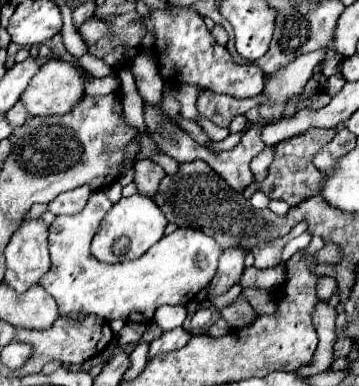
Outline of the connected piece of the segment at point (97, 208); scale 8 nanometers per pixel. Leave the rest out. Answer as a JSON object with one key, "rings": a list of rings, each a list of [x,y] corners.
{"rings":[[[94,192],[84,208],[84,214],[76,216],[56,216],[54,222],[48,228],[48,248],[52,256],[52,268],[50,272],[40,280],[44,290],[52,294],[58,302],[60,314],[70,314],[70,316],[82,316],[82,314],[96,314],[110,320],[122,318],[124,322],[144,322],[148,324],[154,316],[154,310],[162,304],[188,304],[202,288],[208,286],[216,272],[216,264],[224,248],[210,236],[202,234],[200,230],[192,228],[178,228],[168,236],[162,236],[152,250],[148,250],[142,258],[122,262],[122,264],[104,264],[98,262],[96,258],[90,256],[90,240],[96,234],[102,218],[106,212],[112,208],[112,202],[106,198],[104,192]]]}

